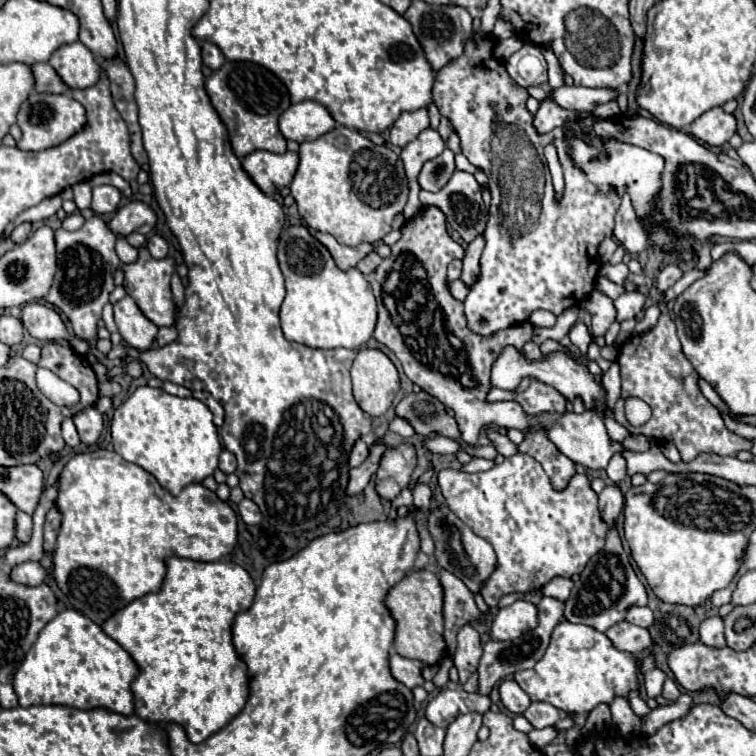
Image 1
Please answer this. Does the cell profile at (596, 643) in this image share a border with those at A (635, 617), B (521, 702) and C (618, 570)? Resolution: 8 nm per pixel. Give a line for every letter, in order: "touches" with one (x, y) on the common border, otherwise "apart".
A: apart
B: touches (521, 688)
C: touches (584, 624)

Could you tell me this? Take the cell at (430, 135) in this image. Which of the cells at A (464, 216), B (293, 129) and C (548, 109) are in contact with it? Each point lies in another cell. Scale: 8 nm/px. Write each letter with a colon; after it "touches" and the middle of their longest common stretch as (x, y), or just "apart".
A: touches (419, 199)
B: apart
C: apart

